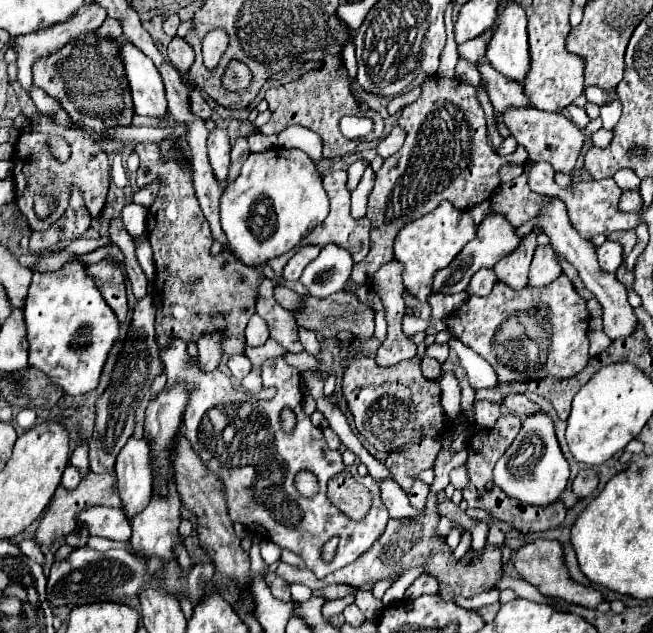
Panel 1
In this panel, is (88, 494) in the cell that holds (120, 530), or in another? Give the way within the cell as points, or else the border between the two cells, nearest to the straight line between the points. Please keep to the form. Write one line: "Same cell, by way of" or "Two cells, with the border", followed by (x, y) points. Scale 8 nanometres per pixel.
Two cells, with the border (79, 527), (79, 524), (76, 522), (76, 514), (86, 510), (86, 508), (97, 505), (121, 507)

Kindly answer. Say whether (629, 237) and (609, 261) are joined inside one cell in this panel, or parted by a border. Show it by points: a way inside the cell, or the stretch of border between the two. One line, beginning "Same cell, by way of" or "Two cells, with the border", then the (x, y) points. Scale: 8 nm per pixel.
Two cells, with the border (608, 241), (616, 241), (622, 245), (623, 261)

